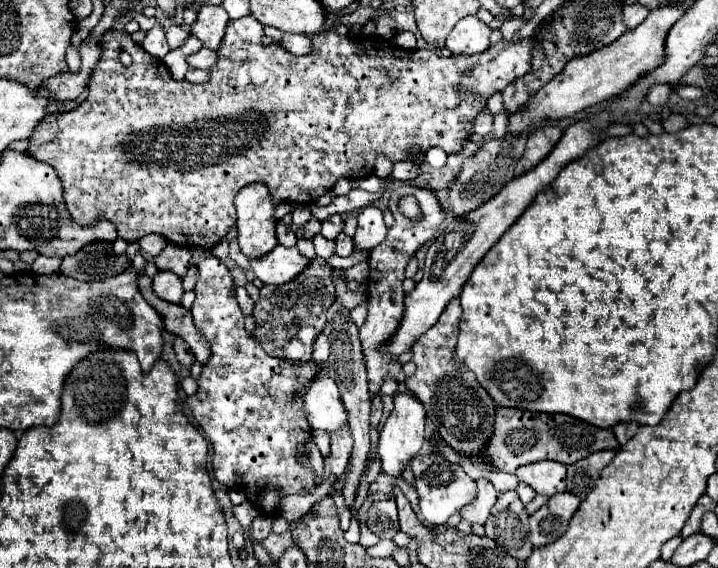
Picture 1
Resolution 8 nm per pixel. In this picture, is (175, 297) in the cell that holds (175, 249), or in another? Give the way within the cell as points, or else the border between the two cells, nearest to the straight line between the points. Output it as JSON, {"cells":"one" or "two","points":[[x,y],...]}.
{"cells":"two","points":[[159,271],[174,272],[174,275],[180,276],[182,279]]}

